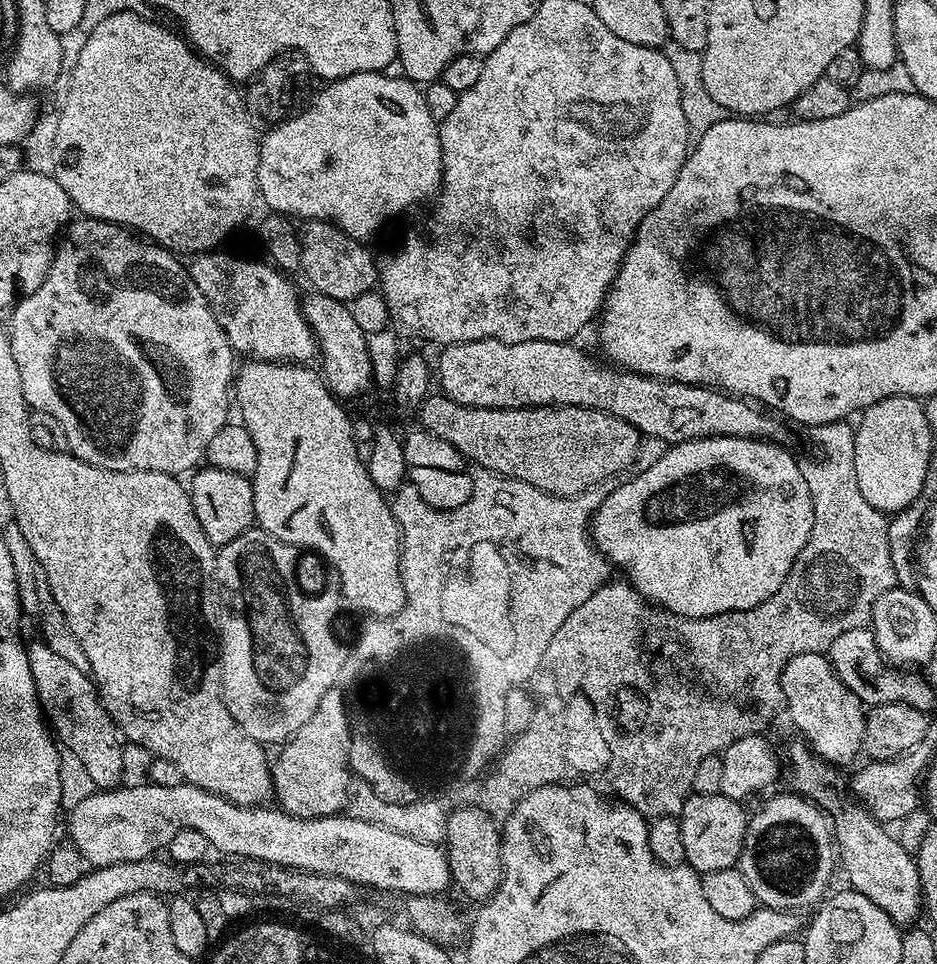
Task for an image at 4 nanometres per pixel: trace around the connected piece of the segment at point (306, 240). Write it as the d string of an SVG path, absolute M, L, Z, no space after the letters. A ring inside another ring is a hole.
M309 220L300 232L302 262L300 272L315 291L340 301L350 302L358 294L366 294L377 287L380 269L377 257L367 252L361 241L350 238L337 224L329 220Z

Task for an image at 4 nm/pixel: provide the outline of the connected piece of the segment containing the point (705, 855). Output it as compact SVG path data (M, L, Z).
M721 791L714 794L692 794L684 801L678 814L684 859L695 872L703 874L739 865L750 819L749 813L744 813L744 806L741 801L730 798Z

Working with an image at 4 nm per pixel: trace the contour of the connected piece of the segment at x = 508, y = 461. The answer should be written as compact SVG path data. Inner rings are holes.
M430 394L420 403L418 415L419 427L423 431L433 432L438 438L450 442L450 446L461 452L465 460L475 467L477 464L477 469L521 480L552 496L579 498L592 490L588 488L626 471L640 456L640 431L630 426L630 422L597 408L569 404L543 408L467 408L449 396Z

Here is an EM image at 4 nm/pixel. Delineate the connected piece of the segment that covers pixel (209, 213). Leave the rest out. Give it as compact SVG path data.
M139 11L110 14L110 18L98 22L94 26L94 34L90 34L86 46L82 46L82 54L78 57L78 66L67 77L68 93L64 96L64 105L60 108L60 117L56 120L56 133L52 136L52 168L58 186L66 190L72 199L73 209L77 213L93 220L105 220L111 224L119 224L137 234L143 234L154 244L167 248L169 252L185 254L203 254L219 249L220 244L248 215L252 207L258 204L258 162L260 161L261 137L256 136L257 121L248 111L246 96L240 92L231 78L209 64L179 31L171 32L144 16Z

